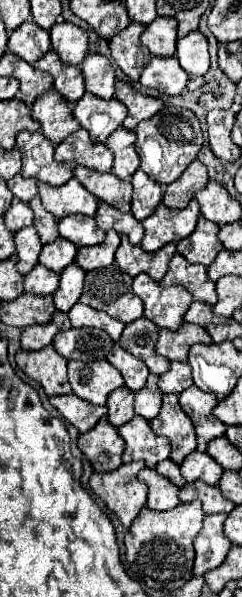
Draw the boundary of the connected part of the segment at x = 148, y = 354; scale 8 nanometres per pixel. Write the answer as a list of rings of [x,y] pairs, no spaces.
[[[139,317],[129,325],[125,325],[119,345],[131,355],[135,355],[137,359],[141,359],[151,373],[161,375],[169,369],[169,361],[155,353],[157,335],[159,335],[159,327],[147,317]]]

